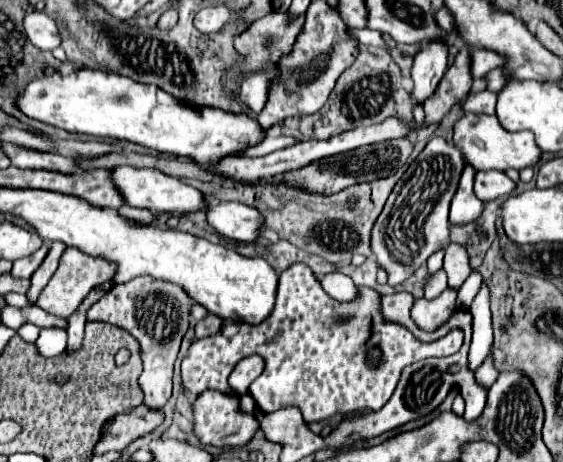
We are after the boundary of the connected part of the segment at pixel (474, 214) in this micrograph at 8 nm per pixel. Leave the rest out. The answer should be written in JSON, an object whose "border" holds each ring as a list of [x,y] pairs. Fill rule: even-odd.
{"border":[[[466,166],[464,172],[462,172],[462,178],[460,178],[460,186],[458,186],[458,192],[452,200],[452,206],[450,206],[450,222],[452,224],[466,224],[466,222],[472,222],[476,220],[482,210],[484,210],[484,202],[480,202],[474,192],[472,192],[472,182],[474,182],[474,170],[472,166]]]}

